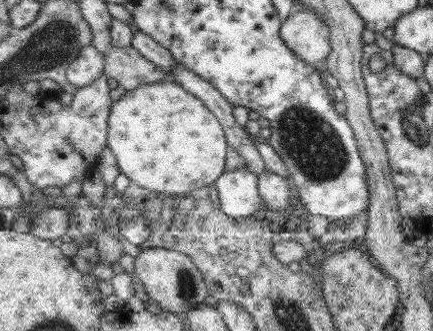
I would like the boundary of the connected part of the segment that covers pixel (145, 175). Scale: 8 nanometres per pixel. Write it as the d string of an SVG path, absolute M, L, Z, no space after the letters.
M175 82L149 83L126 94L114 102L109 119L108 147L116 157L117 166L130 181L174 196L185 196L194 189L213 185L225 173L229 143L223 124L207 108L199 96Z

